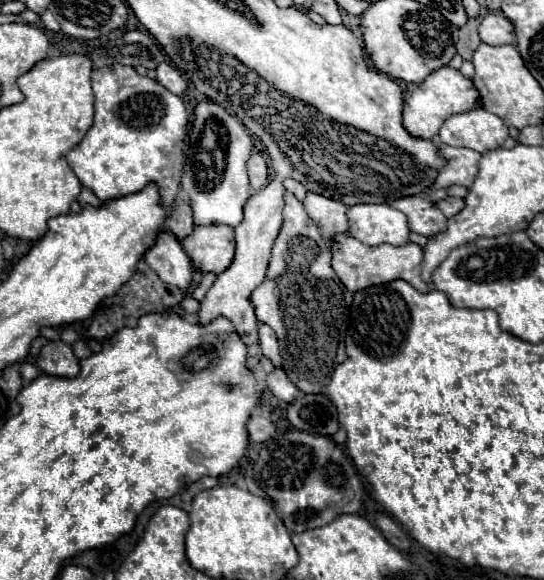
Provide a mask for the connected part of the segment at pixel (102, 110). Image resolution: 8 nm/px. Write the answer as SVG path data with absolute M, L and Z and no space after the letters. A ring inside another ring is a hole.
M113 65L113 67L95 69L91 79L93 79L93 91L95 91L95 123L87 131L83 141L67 153L69 167L79 177L81 185L89 187L101 201L111 201L121 195L137 193L147 183L155 181L155 183L159 183L163 203L167 207L171 207L175 201L175 195L179 191L183 163L185 163L183 147L185 147L185 139L187 139L189 115L187 115L187 107L185 107L183 99L173 95L171 91L167 91L157 81L153 81L145 75L139 75L129 65ZM139 95L157 99L157 107L151 109L147 105L147 101L139 103Z

